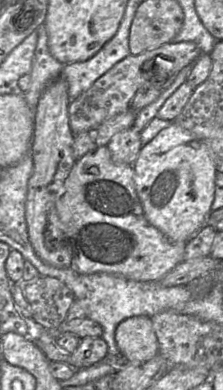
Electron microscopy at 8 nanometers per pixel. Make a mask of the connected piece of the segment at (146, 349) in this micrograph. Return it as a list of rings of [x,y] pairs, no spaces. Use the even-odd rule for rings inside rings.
[[[134,316],[122,321],[116,328],[115,341],[128,363],[144,363],[159,354],[157,337],[148,316]]]

